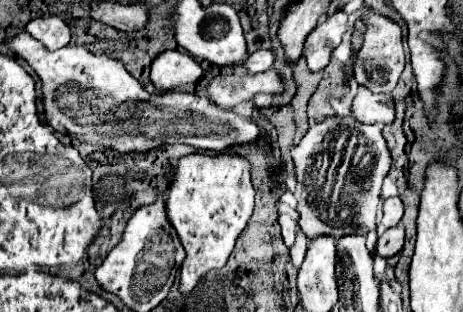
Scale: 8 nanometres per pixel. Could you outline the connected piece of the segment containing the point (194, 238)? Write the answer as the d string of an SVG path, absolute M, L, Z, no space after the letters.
M192 153L182 159L178 159L178 165L174 169L174 177L170 183L170 193L166 199L168 217L182 241L182 247L186 249L186 259L182 263L182 293L188 295L200 281L202 275L206 275L214 267L224 267L238 235L248 225L248 219L254 209L254 187L250 181L250 161L244 155L238 153L218 153L218 155L202 155Z

